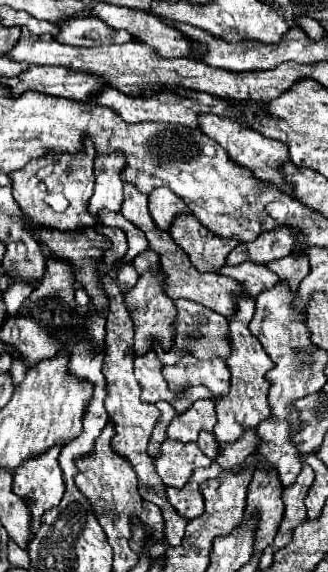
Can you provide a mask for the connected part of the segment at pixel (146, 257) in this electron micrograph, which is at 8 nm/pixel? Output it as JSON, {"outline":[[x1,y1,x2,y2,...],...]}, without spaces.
{"outline":[[143,251,141,255,137,255,137,259,133,259,133,265,137,267,137,273,141,275,143,271,147,271,153,263,157,263,159,259,157,259,157,253,155,251]]}

